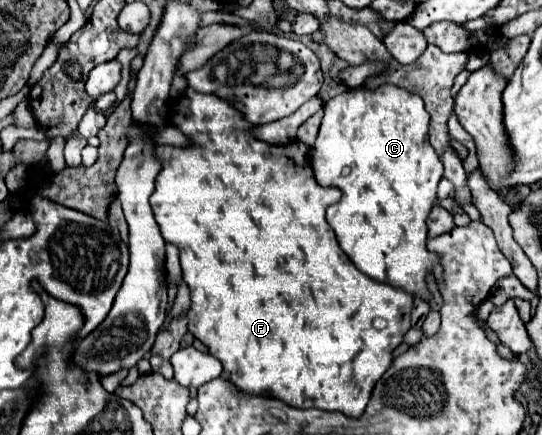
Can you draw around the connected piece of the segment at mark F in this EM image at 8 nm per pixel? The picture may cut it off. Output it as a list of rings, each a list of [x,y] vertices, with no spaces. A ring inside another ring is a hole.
[[[186,89],[178,99],[178,107],[182,109],[180,111],[182,119],[172,119],[172,123],[182,133],[186,133],[190,141],[194,141],[194,145],[186,149],[162,145],[158,149],[158,155],[162,159],[162,171],[156,177],[156,191],[152,193],[152,211],[160,225],[162,237],[180,249],[182,275],[190,287],[190,301],[192,301],[188,311],[190,317],[188,331],[208,347],[210,355],[222,361],[224,373],[228,373],[226,381],[230,381],[240,393],[274,397],[296,409],[316,407],[322,411],[340,411],[346,417],[354,417],[354,419],[360,417],[370,401],[374,385],[392,365],[394,349],[404,341],[406,331],[412,327],[410,311],[412,311],[414,297],[408,295],[404,289],[366,277],[360,269],[356,269],[350,257],[342,251],[334,229],[326,221],[326,207],[330,207],[340,199],[340,191],[334,187],[320,187],[314,181],[308,145],[302,145],[300,141],[294,141],[290,145],[268,145],[264,141],[254,139],[252,133],[248,131],[252,125],[246,125],[246,121],[242,121],[242,117],[238,117],[238,113],[230,109],[230,105],[218,101],[218,97],[214,95],[202,95],[202,93],[194,93],[192,89]],[[376,319],[384,319],[384,327],[374,327]]]

